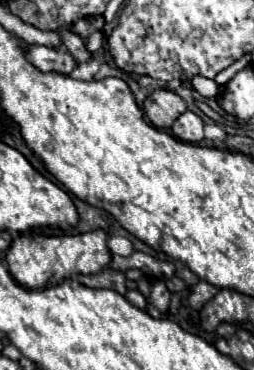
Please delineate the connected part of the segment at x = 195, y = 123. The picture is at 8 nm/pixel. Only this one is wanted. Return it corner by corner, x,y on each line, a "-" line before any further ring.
185,111
171,127
173,135
179,137
181,141
187,141
187,143
199,143
203,139
203,121
191,113
191,111

